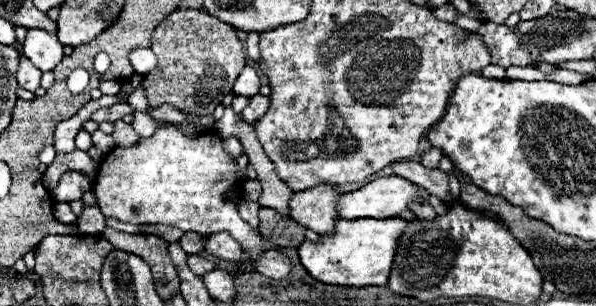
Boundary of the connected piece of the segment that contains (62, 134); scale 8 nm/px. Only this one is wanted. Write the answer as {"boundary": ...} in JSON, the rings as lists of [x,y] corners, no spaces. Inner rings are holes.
{"boundary":[[[115,94],[115,96],[101,96],[99,100],[87,102],[73,118],[59,122],[57,128],[55,128],[55,142],[53,142],[55,150],[57,152],[73,152],[75,150],[75,136],[83,128],[83,124],[91,118],[91,114],[97,108],[101,108],[101,106],[113,106],[113,104],[121,102],[121,100],[123,98],[119,98],[119,94]]]}

